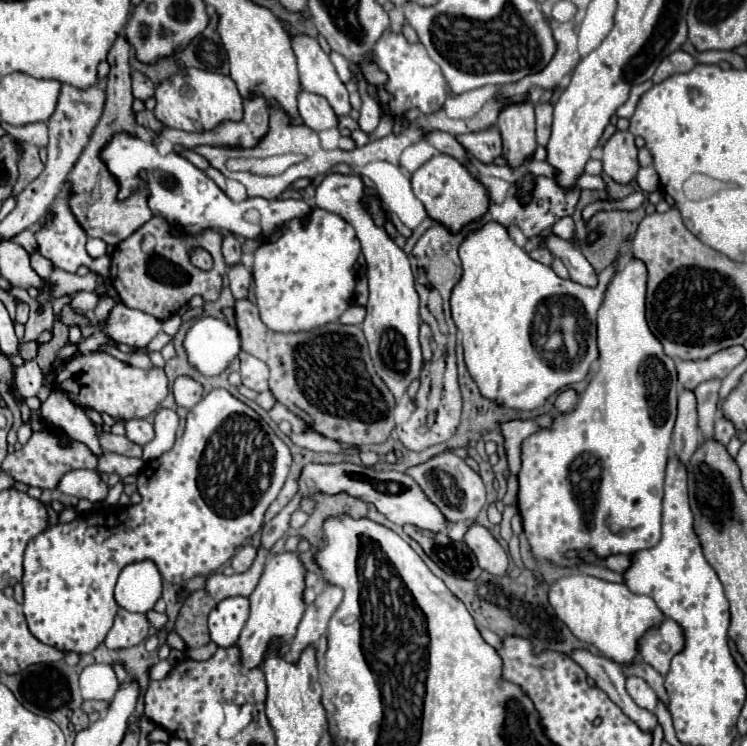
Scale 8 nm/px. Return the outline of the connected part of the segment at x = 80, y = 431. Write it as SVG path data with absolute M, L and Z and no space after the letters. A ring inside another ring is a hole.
M58 388L50 390L50 396L42 402L42 416L46 424L64 430L76 442L86 444L94 454L102 452L94 424L84 414L84 410L78 404L74 404L62 390Z

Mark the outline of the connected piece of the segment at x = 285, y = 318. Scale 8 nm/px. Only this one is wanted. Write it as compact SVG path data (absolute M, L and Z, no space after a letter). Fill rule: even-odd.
M314 208L310 214L310 220L306 226L300 226L298 220L292 220L282 236L276 242L262 244L254 252L254 292L256 292L256 302L260 310L262 322L282 334L292 334L292 332L308 332L316 330L316 326L326 326L328 322L336 322L342 312L352 304L352 294L354 294L354 262L360 254L360 242L354 234L354 228L344 222L340 216L330 214L322 208Z

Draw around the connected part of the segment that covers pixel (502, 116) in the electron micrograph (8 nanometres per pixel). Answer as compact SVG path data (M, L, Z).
M510 102L500 110L496 126L502 134L504 158L510 166L522 164L536 148L534 136L534 106L528 102Z

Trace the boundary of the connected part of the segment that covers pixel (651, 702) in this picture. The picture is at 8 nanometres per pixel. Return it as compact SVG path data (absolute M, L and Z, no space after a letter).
M630 676L626 678L626 690L630 694L630 698L644 710L654 710L656 708L656 702L658 702L658 696L656 692L642 680L642 678L636 678L636 676Z

